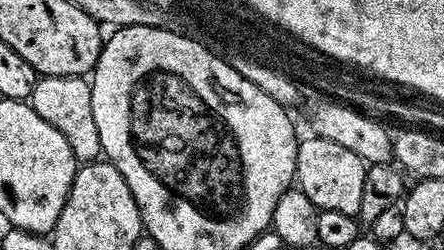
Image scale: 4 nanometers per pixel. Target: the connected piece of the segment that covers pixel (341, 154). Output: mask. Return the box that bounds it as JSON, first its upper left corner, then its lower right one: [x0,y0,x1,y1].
[294,137,367,217]

